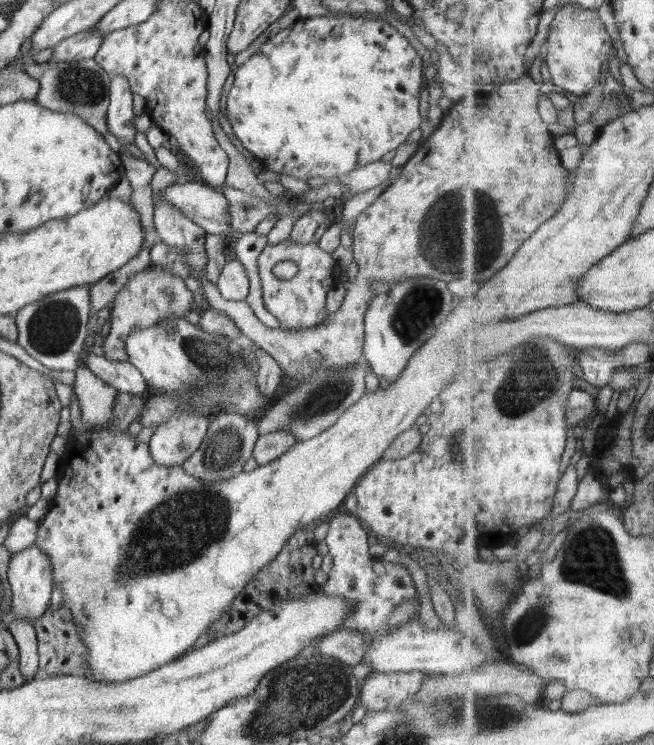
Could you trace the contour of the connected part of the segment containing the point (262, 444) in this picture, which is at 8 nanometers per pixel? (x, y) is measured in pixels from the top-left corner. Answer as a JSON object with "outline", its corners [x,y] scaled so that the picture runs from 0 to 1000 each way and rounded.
{"outline":[[[422,576],[399,583],[387,601],[385,615],[398,624],[422,617],[454,595],[454,588],[437,576]]]}

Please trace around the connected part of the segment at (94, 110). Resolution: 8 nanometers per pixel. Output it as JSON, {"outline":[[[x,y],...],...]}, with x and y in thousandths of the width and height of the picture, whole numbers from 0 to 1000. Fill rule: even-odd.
{"outline":[[[142,78],[98,85],[43,86],[38,95],[60,110],[61,121],[52,134],[60,141],[86,150],[116,152],[154,181],[167,176],[164,148],[167,144],[167,114],[171,102]]]}

